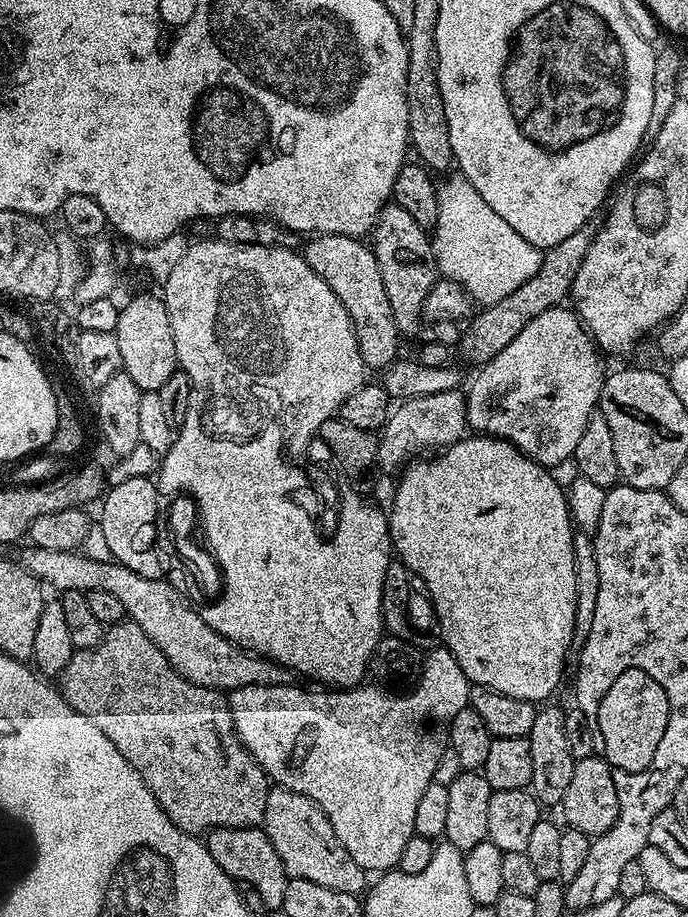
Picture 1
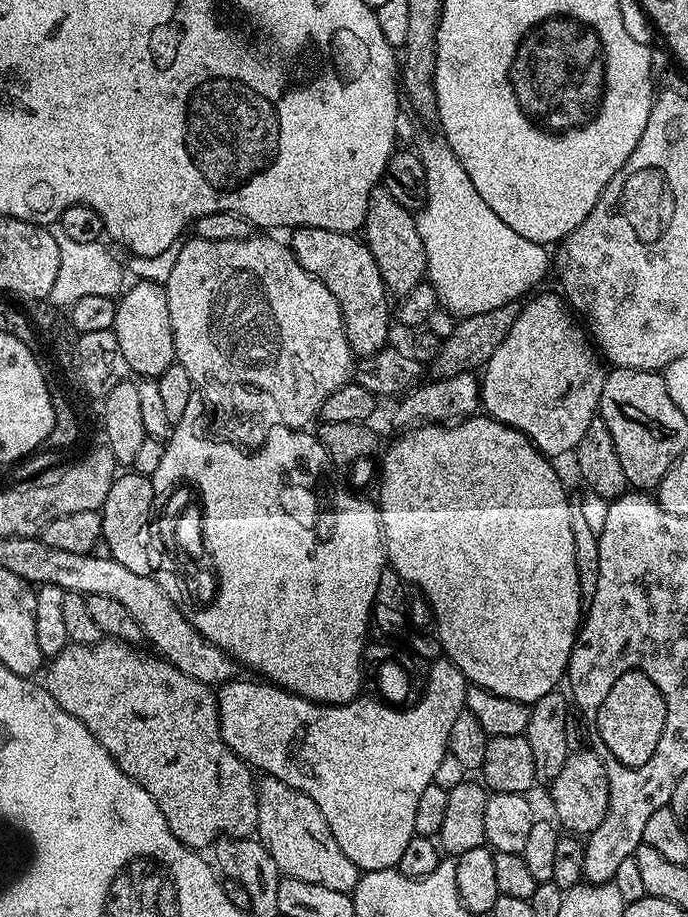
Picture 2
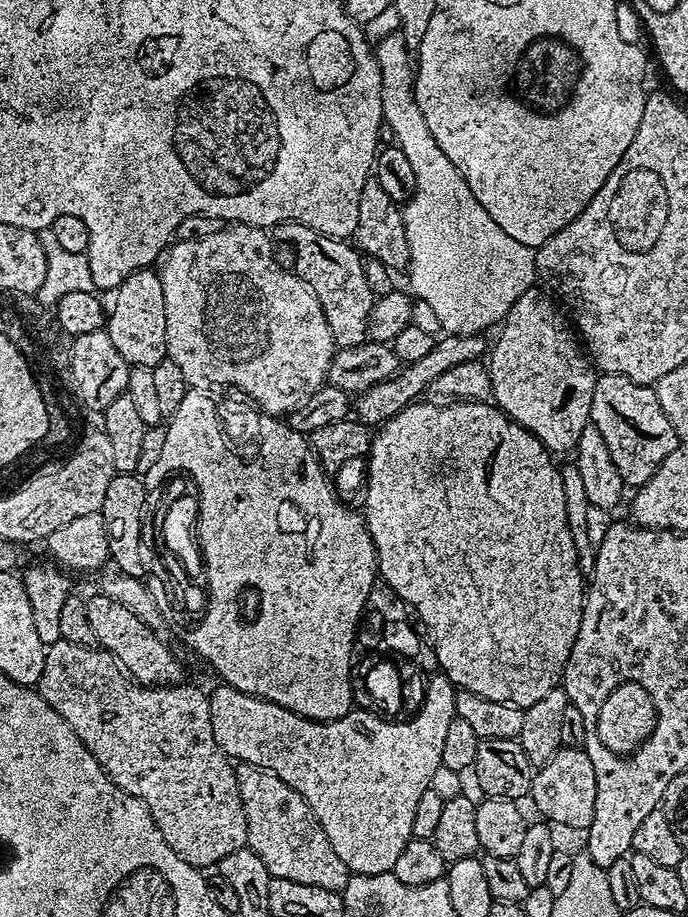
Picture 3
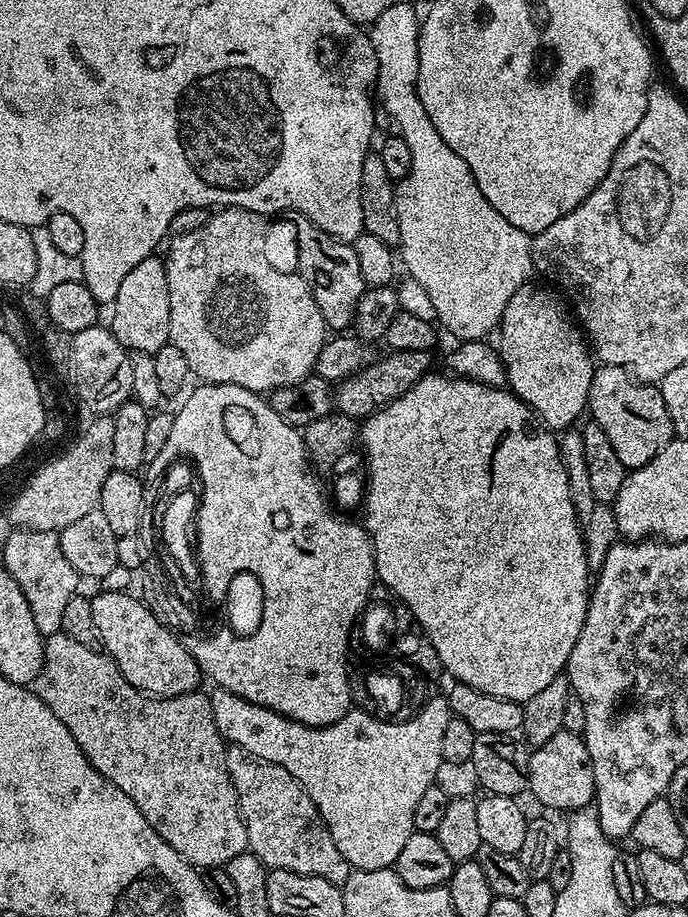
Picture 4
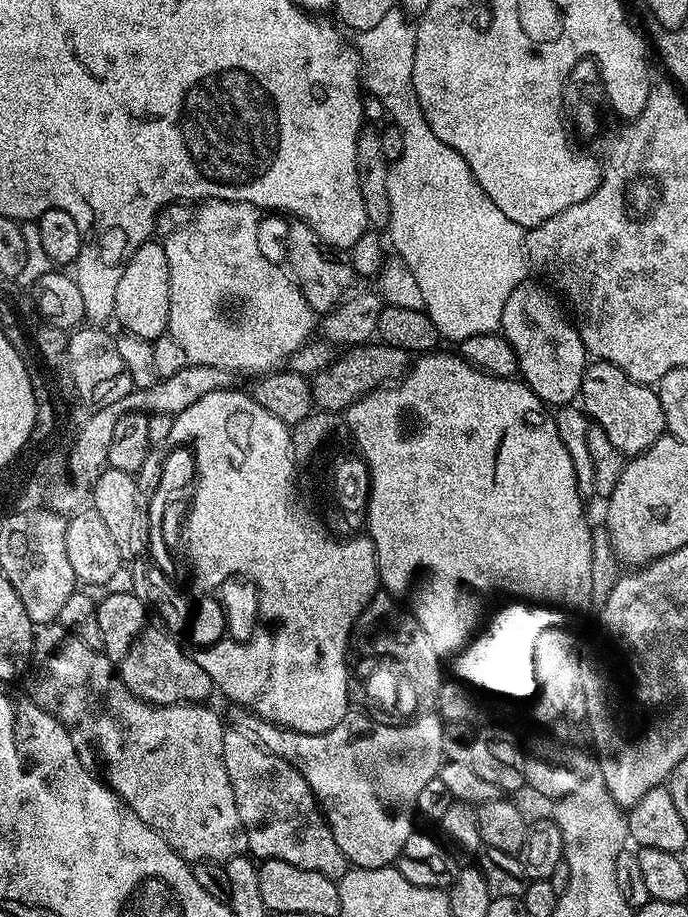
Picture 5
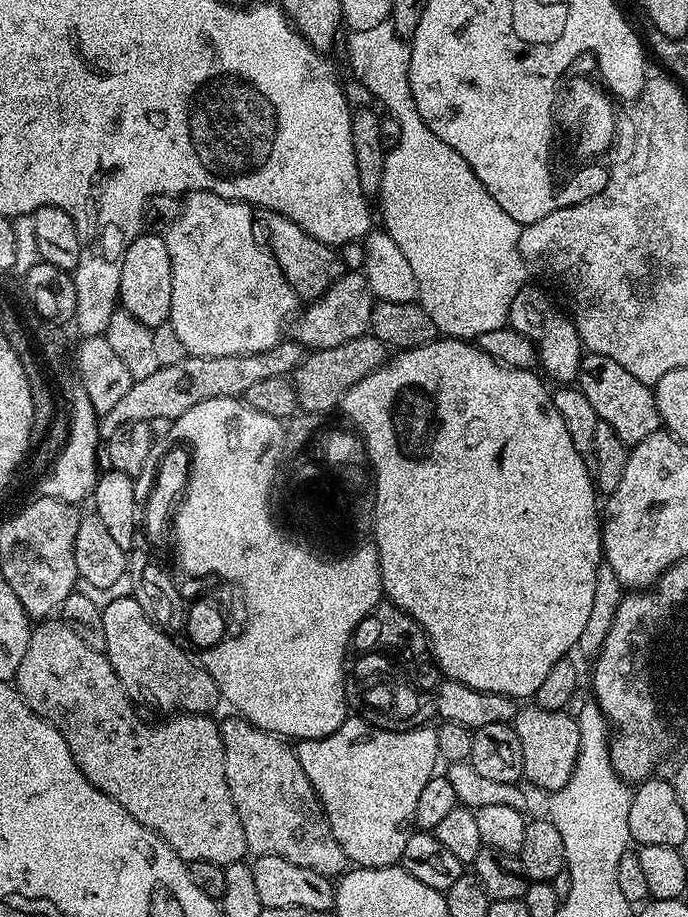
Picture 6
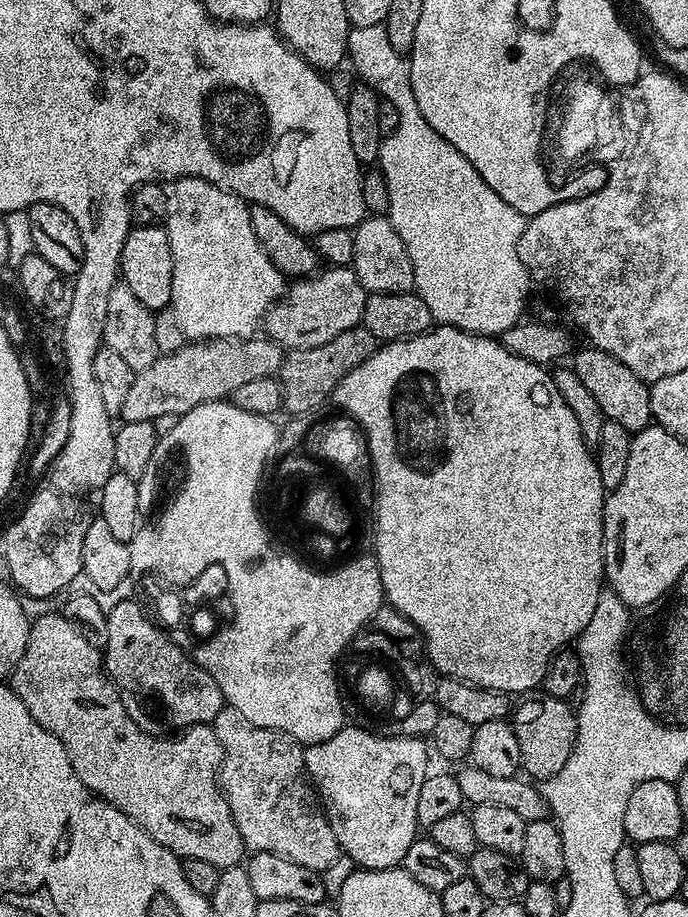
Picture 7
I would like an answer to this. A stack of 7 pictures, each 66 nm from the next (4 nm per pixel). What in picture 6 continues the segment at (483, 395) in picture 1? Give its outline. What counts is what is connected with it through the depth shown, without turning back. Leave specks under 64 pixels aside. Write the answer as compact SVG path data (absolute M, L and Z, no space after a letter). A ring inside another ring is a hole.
M528 282L518 290L518 294L514 294L514 302L510 302L508 324L535 344L539 367L548 371L547 379L557 380L557 385L564 386L575 381L580 370L582 345L571 315L561 305L560 308L542 289Z

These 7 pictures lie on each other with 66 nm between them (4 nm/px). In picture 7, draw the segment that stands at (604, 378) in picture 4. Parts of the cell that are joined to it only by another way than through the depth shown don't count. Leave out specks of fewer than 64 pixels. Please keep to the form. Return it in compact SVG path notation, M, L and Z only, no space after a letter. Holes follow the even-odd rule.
M584 346L579 352L580 349L571 357L571 370L578 374L578 379L584 383L586 390L590 390L598 406L602 406L604 419L618 422L618 426L626 426L626 430L633 434L649 427L653 423L649 385L638 378L630 366L622 366L618 358L606 354L601 348Z

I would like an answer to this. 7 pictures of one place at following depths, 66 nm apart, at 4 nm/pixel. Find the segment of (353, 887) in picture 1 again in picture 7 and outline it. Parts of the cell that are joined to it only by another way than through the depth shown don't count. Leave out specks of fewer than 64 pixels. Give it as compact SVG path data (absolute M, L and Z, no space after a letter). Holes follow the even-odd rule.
M227 706L214 718L211 728L224 751L224 761L220 763L219 782L226 802L230 806L230 814L234 814L234 826L238 826L238 834L242 834L242 842L249 853L269 852L282 858L290 858L290 862L298 862L298 866L306 866L306 870L314 870L323 874L333 862L341 859L340 843L334 838L334 830L328 821L328 815L317 797L315 787L310 783L304 771L304 748L290 734L279 732L277 728L254 726L238 710Z

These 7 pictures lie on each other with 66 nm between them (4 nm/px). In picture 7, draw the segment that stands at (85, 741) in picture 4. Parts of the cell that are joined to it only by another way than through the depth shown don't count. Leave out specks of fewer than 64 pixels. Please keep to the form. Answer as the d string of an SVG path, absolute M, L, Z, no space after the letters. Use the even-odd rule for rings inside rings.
M63 614L37 616L31 621L26 650L22 654L18 666L11 674L10 687L14 694L18 694L18 698L22 698L22 706L26 706L26 710L30 710L34 722L38 722L38 726L50 730L50 734L54 734L54 738L58 738L58 742L62 742L62 746L70 758L70 766L74 766L74 774L78 774L81 782L95 796L105 800L110 806L122 810L122 814L126 814L126 818L130 818L139 828L146 830L146 834L150 834L150 838L154 842L166 846L175 856L179 856L184 860L197 859L210 862L210 865L219 870L235 868L245 859L246 849L242 842L242 834L238 834L238 826L234 826L234 814L230 814L230 806L226 802L223 790L220 789L218 777L220 774L220 763L224 761L224 751L214 734L214 730L207 724L195 724L193 728L183 729L179 734L176 734L180 736L151 736L128 713L128 708L124 705L123 698L125 699L125 697L122 695L121 689L113 684L112 677L104 670L104 657L101 649L90 646L90 642L86 642L86 638L82 638L82 634L78 634L78 626L74 626L74 622L67 620Z

